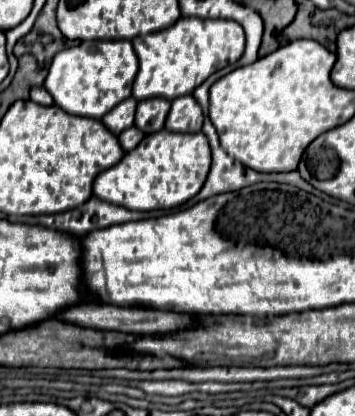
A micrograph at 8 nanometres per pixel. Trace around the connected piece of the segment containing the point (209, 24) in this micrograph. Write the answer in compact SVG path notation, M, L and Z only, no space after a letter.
M180 17L176 25L140 35L132 39L132 43L140 61L132 95L138 101L148 97L164 97L172 101L180 95L192 93L214 71L236 63L244 53L244 29L236 21L226 19Z

